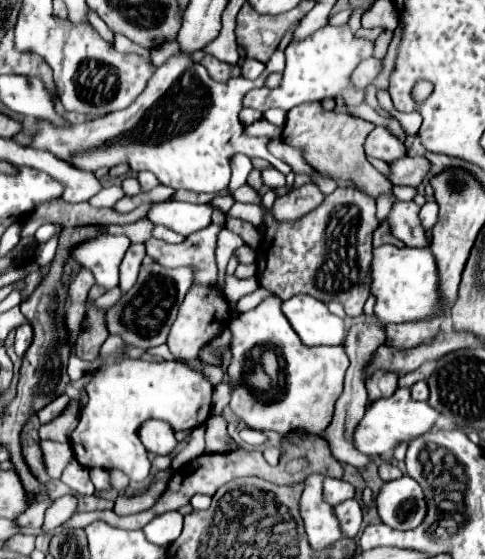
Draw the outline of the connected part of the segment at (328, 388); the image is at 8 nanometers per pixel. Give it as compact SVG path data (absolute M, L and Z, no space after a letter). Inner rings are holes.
M271 294L257 308L239 314L237 320L229 324L233 332L231 342L231 366L227 368L229 384L233 388L231 408L239 420L243 420L249 428L263 432L279 432L285 434L289 430L307 430L307 432L323 432L331 418L337 398L343 392L343 378L349 366L349 358L343 346L317 346L309 348L301 342L295 330L289 326L289 320L283 318L281 298ZM257 344L271 344L281 350L287 368L287 392L279 400L263 400L247 382L245 382L245 360L247 352L251 352Z

